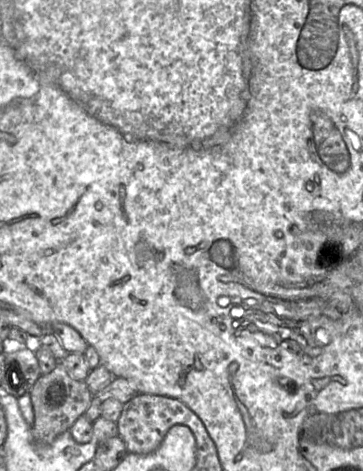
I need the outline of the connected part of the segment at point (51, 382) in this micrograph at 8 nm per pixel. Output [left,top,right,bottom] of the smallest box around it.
[29,361,93,447]

